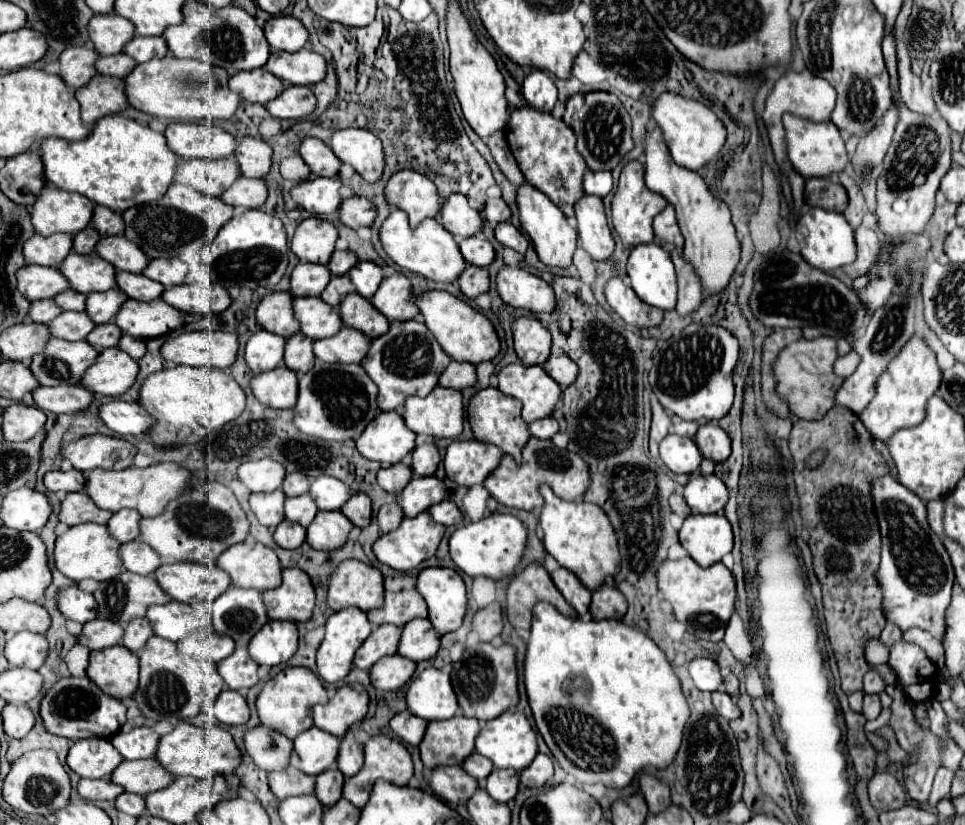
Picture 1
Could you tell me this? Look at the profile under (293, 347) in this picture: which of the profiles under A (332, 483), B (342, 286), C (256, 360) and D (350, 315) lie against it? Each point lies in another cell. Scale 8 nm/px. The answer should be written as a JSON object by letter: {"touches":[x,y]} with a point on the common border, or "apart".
{"A":"apart","B":"apart","C":{"touches":[283,352]},"D":"apart"}

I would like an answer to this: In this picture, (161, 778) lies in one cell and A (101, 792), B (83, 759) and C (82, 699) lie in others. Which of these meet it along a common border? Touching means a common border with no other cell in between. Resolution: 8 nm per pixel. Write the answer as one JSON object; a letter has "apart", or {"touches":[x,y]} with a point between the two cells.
{"A":{"touches":[116,784]},"B":{"touches":[115,768]},"C":"apart"}

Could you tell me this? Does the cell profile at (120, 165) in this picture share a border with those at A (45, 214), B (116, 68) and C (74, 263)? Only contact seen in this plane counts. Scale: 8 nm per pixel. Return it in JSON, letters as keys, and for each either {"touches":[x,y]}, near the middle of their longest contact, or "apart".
{"A":{"touches":[71,191]},"B":"apart","C":"apart"}

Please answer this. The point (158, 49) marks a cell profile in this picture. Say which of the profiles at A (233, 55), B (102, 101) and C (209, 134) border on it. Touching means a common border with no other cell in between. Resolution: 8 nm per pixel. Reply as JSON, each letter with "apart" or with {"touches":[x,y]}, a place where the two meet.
{"A":{"touches":[166,44]},"B":"apart","C":"apart"}

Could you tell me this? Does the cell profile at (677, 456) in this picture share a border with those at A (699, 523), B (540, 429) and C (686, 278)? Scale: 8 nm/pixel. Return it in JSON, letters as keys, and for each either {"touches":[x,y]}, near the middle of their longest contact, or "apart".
{"A":"apart","B":"apart","C":"apart"}

